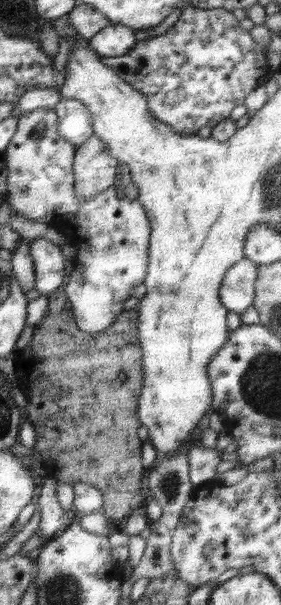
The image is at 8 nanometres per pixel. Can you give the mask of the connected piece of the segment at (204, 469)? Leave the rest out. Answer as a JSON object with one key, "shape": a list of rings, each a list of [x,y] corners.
{"shape":[[[192,445],[189,457],[189,480],[194,489],[209,481],[215,481],[216,467],[222,461],[224,451],[206,449],[203,445]]]}

